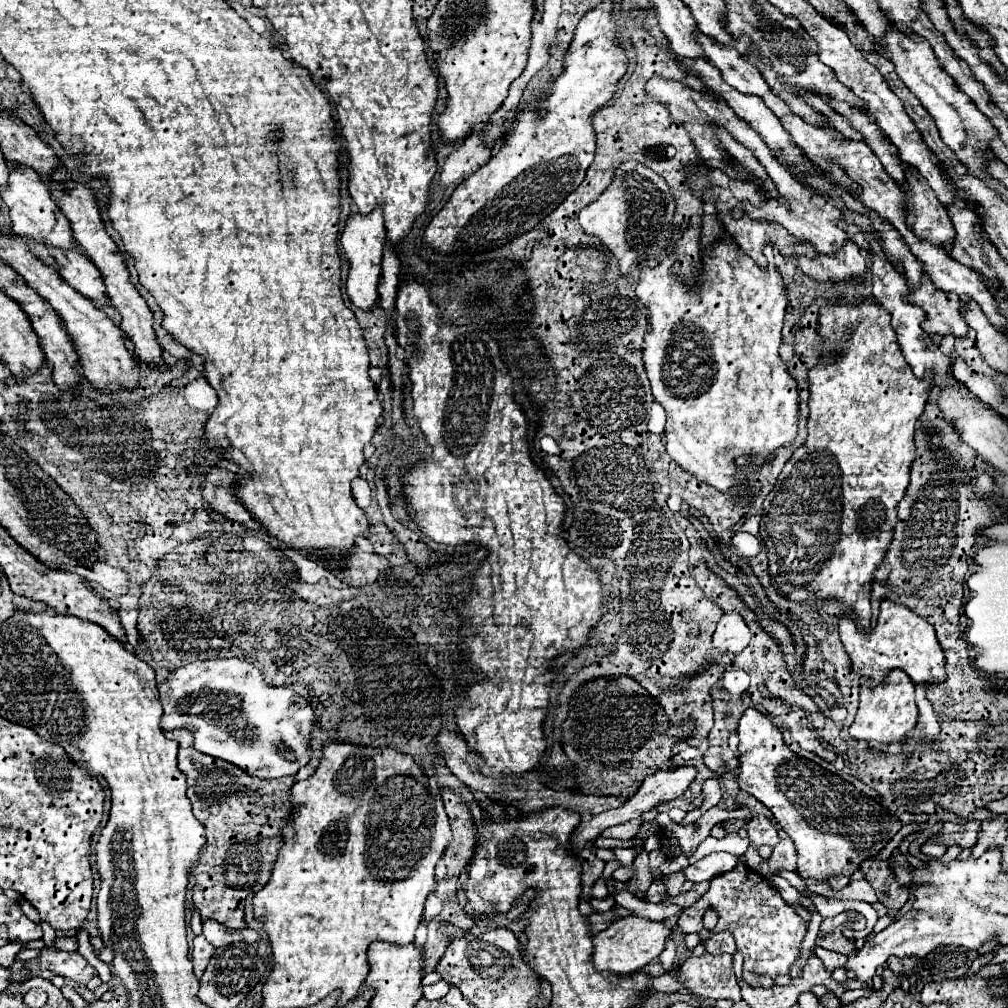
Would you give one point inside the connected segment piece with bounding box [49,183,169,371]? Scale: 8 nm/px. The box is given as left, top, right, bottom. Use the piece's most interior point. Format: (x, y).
(79, 205)

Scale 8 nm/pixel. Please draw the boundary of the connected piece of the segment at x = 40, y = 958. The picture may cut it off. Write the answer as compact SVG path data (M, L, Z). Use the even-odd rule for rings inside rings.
M43 947L41 953L27 961L25 971L35 971L35 969L49 969L53 971L53 975L61 975L65 979L71 979L79 985L87 985L91 977L97 975L97 971L89 965L89 961L79 955L79 953L65 953L53 947Z

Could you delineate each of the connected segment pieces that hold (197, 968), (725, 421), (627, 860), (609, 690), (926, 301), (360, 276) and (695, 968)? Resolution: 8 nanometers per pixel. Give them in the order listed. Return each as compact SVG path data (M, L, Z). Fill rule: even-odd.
M197 935L195 941L193 941L193 951L191 951L191 961L193 961L193 973L197 979L201 979L211 955L215 953L215 947L203 937L203 935Z
M725 239L715 241L701 251L701 275L693 287L687 287L671 273L677 261L671 247L669 255L657 267L641 269L637 285L637 297L649 313L643 339L643 363L653 397L667 413L667 453L679 467L711 483L719 491L749 483L743 479L743 473L737 473L737 459L751 455L751 469L757 469L775 449L791 443L797 435L797 381L789 375L787 365L779 357L787 291L775 267L773 247L769 243L763 247L763 253L769 259L765 269L741 251L737 243Z
M617 848L613 850L616 860L623 867L631 868L634 862L634 859L637 855L637 851L635 849L623 849Z
M613 677L613 679L597 679L585 683L573 697L579 701L571 707L569 719L563 723L563 749L573 765L581 765L581 783L579 791L583 793L605 793L617 797L631 797L641 787L643 779L657 771L657 765L649 765L647 757L669 757L671 747L685 739L693 729L693 721L685 721L683 725L673 725L663 719L657 723L657 711L663 707L651 697L635 679L631 677Z
M925 277L919 287L909 289L909 301L925 311L927 319L923 321L923 331L929 335L963 337L969 331L961 315L965 303L957 295L937 289L929 277Z
M375 209L371 215L357 215L349 217L343 235L341 235L343 251L349 259L349 277L347 277L347 297L349 301L359 309L373 309L379 301L379 279L381 279L381 261L383 261L383 247L385 247L385 225L383 215L379 209Z
M703 953L701 957L689 957L681 965L681 973L677 981L685 983L691 993L711 999L741 999L741 989L737 985L737 977L733 973L733 957Z

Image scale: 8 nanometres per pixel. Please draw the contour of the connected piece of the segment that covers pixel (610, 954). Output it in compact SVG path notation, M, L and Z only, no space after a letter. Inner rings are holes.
M625 917L611 923L605 931L597 933L593 939L595 953L593 965L599 971L613 971L619 975L627 975L633 971L643 969L651 959L659 957L665 949L667 939L673 937L673 929L667 927L663 921L651 921L647 917Z

